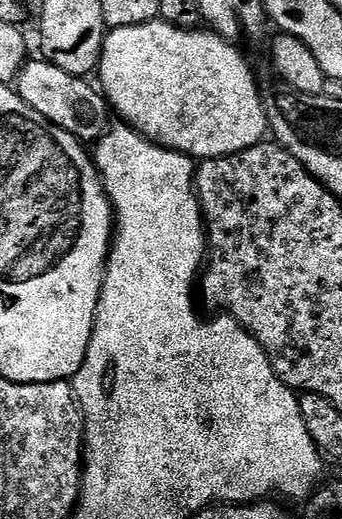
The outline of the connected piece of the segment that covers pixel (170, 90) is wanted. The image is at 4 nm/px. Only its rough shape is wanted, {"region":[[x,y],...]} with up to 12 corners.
{"region":[[156,18],[104,35],[118,119],[200,161],[267,118],[216,32]]}

